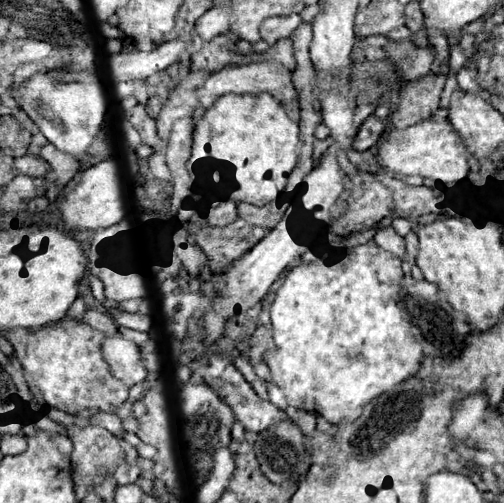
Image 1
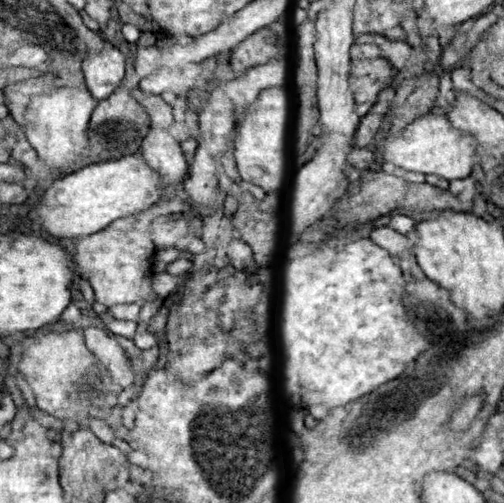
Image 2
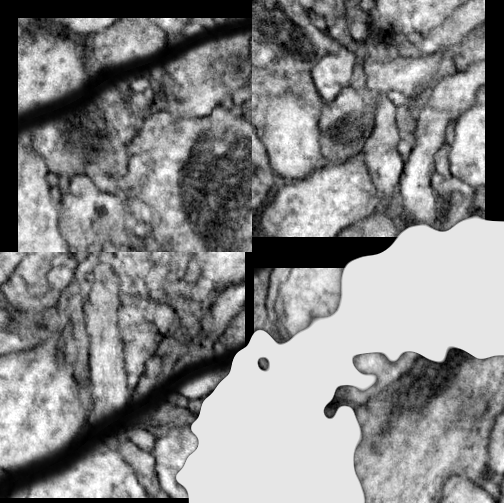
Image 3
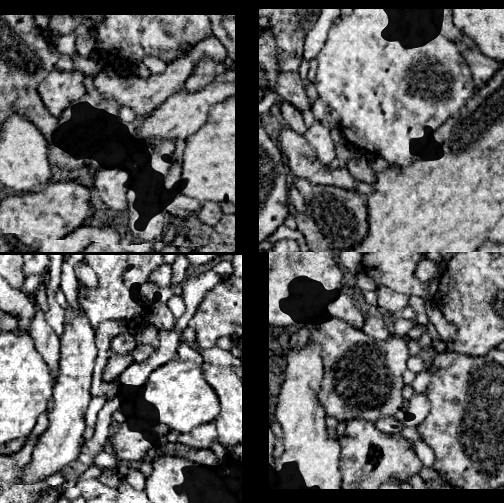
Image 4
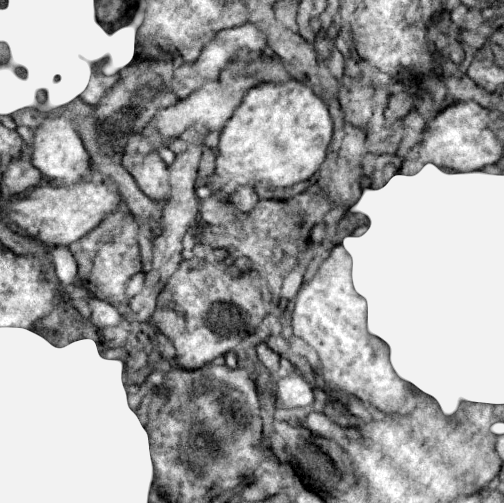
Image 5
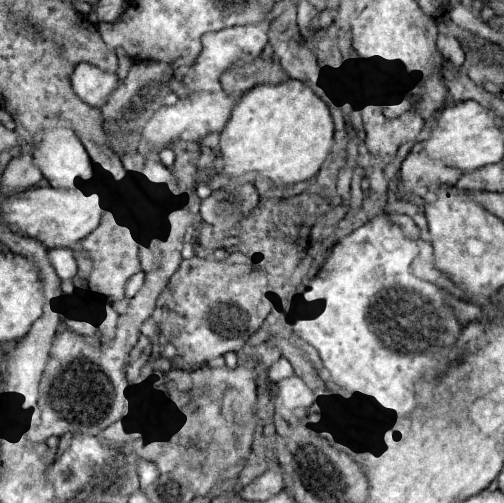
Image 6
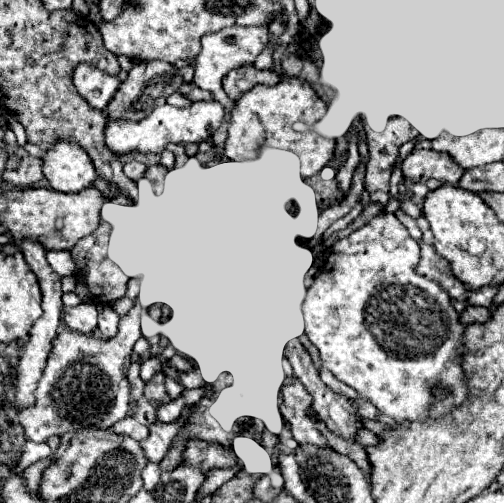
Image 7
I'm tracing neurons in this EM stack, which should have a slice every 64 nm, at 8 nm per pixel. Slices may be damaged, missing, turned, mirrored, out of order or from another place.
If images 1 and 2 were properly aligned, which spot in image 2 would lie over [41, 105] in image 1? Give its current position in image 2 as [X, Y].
[29, 109]

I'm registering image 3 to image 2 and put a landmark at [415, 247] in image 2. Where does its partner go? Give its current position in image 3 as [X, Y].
[157, 464]

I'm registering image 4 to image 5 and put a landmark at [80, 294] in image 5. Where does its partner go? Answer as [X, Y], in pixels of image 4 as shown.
[365, 280]

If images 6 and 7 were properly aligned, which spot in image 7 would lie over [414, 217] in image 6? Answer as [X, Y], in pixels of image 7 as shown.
[414, 217]

